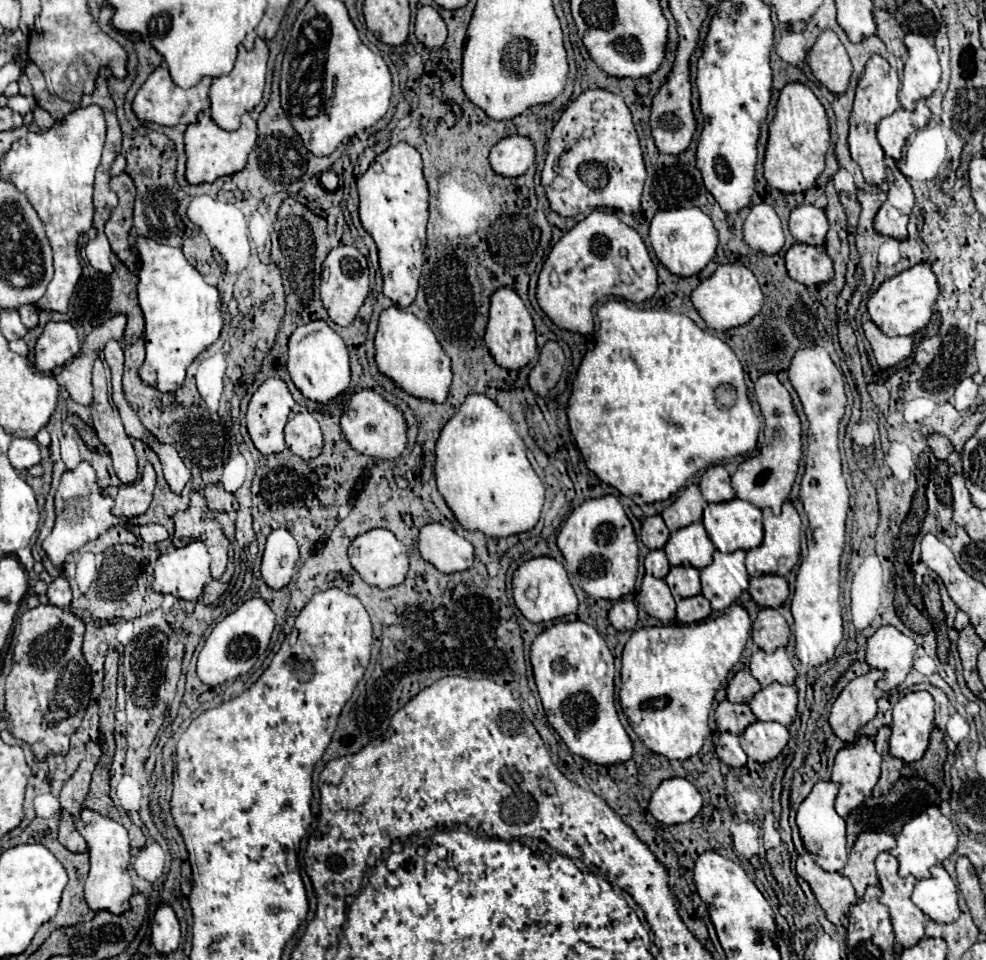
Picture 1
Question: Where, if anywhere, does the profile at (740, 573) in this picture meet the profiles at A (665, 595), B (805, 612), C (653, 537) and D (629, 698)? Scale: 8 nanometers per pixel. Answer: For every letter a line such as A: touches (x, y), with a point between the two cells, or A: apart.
A: apart
B: apart
C: apart
D: touches (728, 607)

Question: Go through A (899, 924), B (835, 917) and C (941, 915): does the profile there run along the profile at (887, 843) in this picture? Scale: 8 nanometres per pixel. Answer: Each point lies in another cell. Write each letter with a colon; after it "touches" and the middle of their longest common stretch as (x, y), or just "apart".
A: touches (875, 866)
B: touches (851, 883)
C: apart

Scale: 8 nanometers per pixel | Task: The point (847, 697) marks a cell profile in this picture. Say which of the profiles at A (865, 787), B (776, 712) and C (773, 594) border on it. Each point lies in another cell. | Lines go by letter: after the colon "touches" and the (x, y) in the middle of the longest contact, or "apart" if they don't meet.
A: touches (854, 741)
B: apart
C: apart

